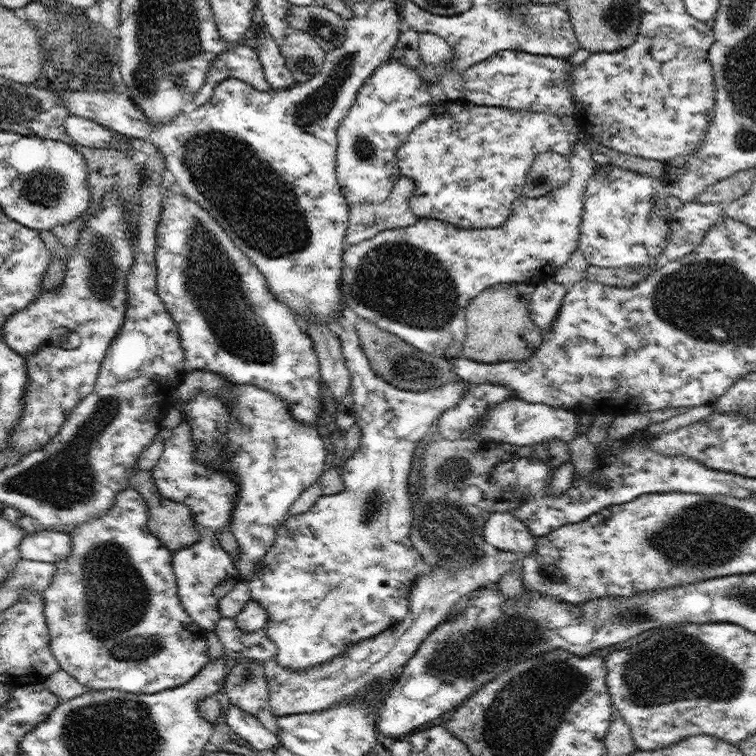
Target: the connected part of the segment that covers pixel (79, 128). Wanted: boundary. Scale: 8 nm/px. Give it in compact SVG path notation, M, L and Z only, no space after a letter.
M69 114L63 127L74 144L93 149L106 146L113 138L109 128L81 116Z

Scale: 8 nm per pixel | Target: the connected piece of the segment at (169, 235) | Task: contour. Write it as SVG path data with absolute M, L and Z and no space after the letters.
M167 189L164 200L162 202L161 219L156 230L156 262L157 285L156 294L160 298L160 302L165 305L165 309L174 319L179 330L179 337L185 352L184 355L184 372L195 373L198 370L208 370L208 372L218 373L227 378L232 384L253 384L279 396L287 402L288 408L291 410L292 416L300 421L308 424L316 425L318 419L323 415L322 412L322 395L323 382L319 370L319 361L317 352L314 350L313 340L305 331L303 325L299 322L298 316L294 310L288 305L278 302L270 290L264 274L257 270L254 264L238 249L232 240L225 234L224 230L218 226L218 222L212 218L212 215L202 208L197 202L190 200L183 193L178 195L171 189Z

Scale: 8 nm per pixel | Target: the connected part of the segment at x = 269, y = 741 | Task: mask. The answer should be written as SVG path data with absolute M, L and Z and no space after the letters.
M236 705L230 706L226 714L226 723L238 737L248 742L256 750L271 750L280 747L279 738L270 733L253 715L238 709Z

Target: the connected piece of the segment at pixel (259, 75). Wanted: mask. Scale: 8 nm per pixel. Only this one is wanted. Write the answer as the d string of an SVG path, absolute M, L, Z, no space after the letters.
M238 42L230 50L219 54L211 62L206 82L195 94L194 104L202 106L202 104L208 102L214 92L214 87L229 78L240 79L262 92L272 90L264 76L257 49Z

